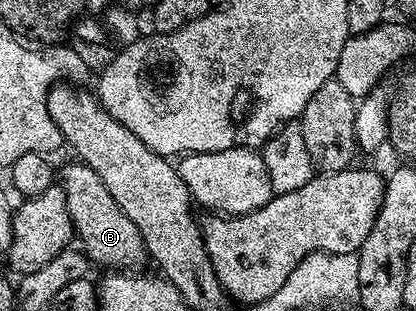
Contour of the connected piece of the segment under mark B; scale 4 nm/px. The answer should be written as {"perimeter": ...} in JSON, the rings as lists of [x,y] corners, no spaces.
{"perimeter":[[[71,160],[64,166],[64,171],[59,171],[58,185],[64,190],[66,208],[70,212],[72,228],[75,237],[80,238],[79,245],[88,256],[89,263],[100,266],[109,266],[112,272],[132,272],[143,262],[149,261],[148,249],[142,240],[142,232],[138,232],[134,220],[118,208],[114,196],[110,196],[106,184],[85,162]]]}

